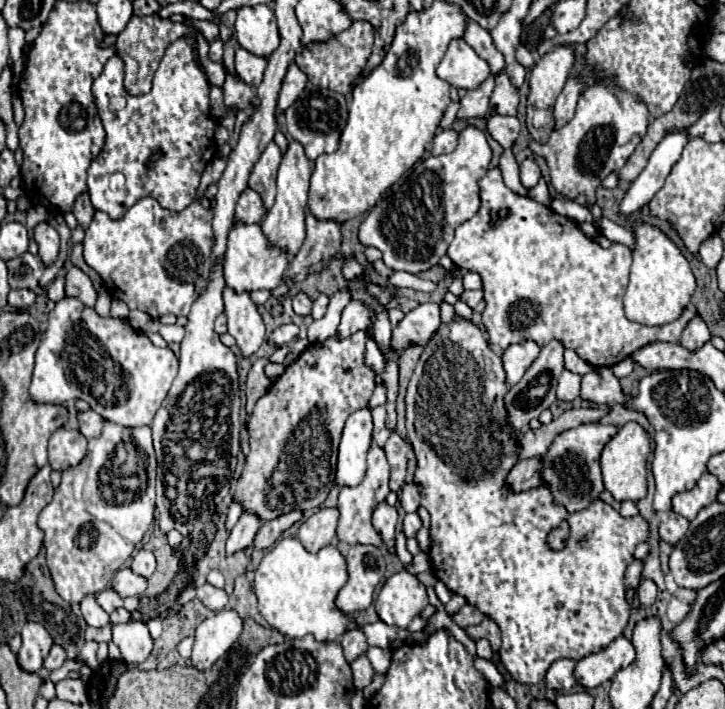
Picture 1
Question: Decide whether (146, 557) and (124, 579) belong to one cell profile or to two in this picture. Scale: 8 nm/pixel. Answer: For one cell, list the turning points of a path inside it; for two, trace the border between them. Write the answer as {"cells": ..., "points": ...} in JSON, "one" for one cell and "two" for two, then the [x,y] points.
{"cells":"two","points":[[128,565],[129,568],[132,569],[132,571],[135,573],[135,576],[144,577],[144,579],[147,580]]}

